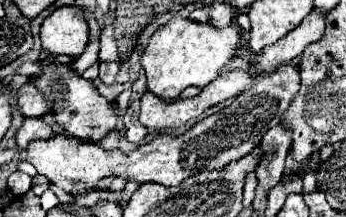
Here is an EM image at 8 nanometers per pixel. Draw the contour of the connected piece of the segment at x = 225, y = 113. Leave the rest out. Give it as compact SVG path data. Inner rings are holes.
M285 64L267 76L267 88L251 88L249 92L241 92L227 108L197 122L181 136L163 134L125 154L121 150L107 152L101 146L85 144L67 134L57 134L47 140L33 140L25 150L25 160L31 162L41 176L67 192L71 192L77 182L83 182L85 188L95 188L97 180L109 174L121 176L125 180L135 178L141 184L157 182L163 186L177 186L187 176L199 174L201 170L219 170L225 164L249 154L255 146L259 146L263 134L281 122L281 116L289 108L297 90L299 70L291 64Z

